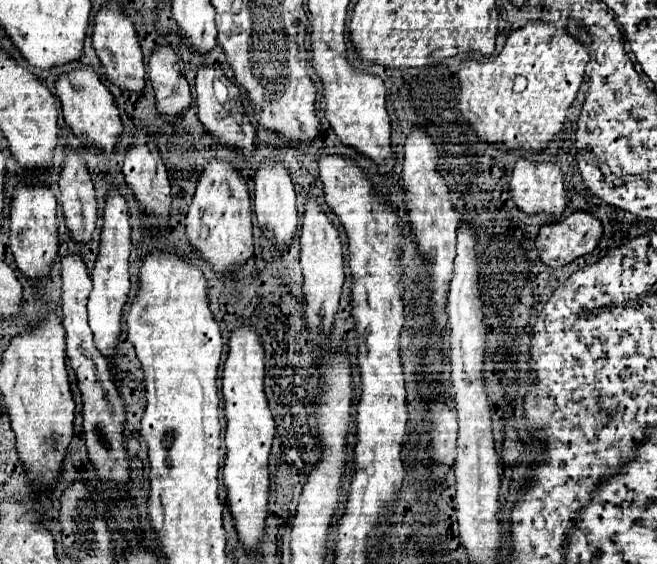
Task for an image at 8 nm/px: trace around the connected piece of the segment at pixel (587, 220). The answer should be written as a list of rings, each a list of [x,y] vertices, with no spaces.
[[[576,211],[560,223],[544,225],[536,237],[536,251],[544,265],[558,269],[592,253],[600,237],[602,223],[590,213]]]

